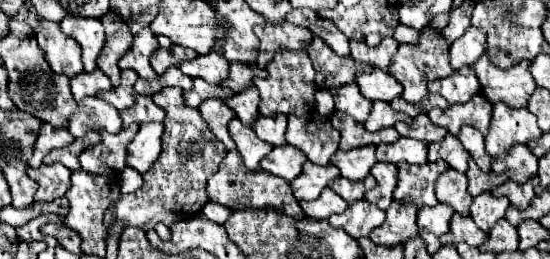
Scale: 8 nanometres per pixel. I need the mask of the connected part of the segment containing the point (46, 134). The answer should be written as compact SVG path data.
M42 124L40 128L40 134L38 134L38 140L34 144L34 156L28 160L28 166L30 168L38 168L42 164L42 158L46 154L50 154L52 150L56 148L66 148L74 142L76 138L70 136L70 130L66 126L62 128L54 128L50 124Z

